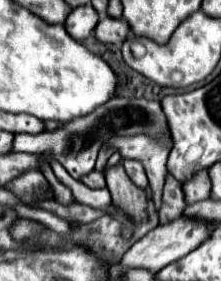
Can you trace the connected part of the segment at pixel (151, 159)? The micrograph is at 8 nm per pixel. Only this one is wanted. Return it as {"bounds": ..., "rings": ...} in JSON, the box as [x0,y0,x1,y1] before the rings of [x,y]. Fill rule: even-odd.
{"bounds":[109,135,171,207],"rings":[[[149,135],[111,137],[109,143],[117,147],[121,159],[135,159],[143,163],[149,177],[149,185],[153,189],[153,201],[157,207],[161,207],[161,191],[167,175],[167,157],[171,151],[171,143],[153,139]]]}

